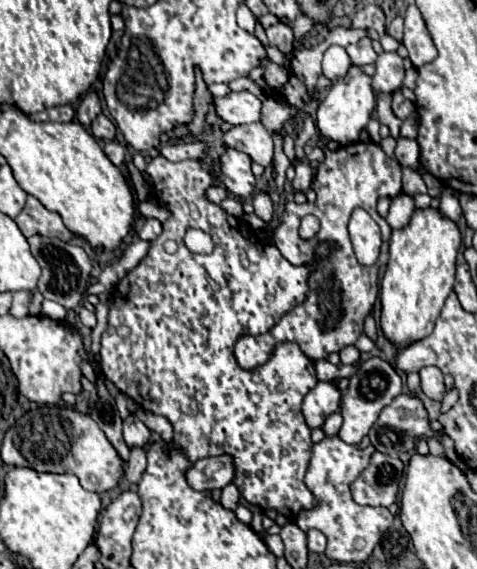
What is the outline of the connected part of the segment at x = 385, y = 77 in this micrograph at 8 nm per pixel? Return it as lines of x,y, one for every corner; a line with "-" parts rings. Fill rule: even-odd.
380,52
376,58
376,72
372,76
372,88
376,92
394,92
404,80
402,58
394,52

